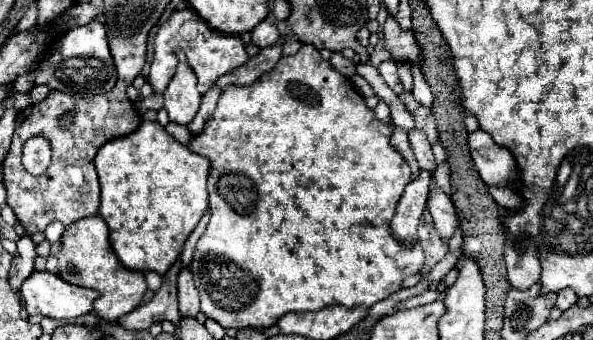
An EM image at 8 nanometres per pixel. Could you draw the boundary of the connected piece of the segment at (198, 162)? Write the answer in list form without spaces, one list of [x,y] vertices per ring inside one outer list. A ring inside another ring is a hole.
[[[144,118],[138,130],[122,138],[108,140],[98,150],[94,164],[102,188],[100,216],[110,228],[110,244],[118,260],[130,270],[154,270],[158,274],[164,274],[180,256],[186,238],[198,226],[208,206],[206,180],[210,172],[210,162],[204,156],[190,152],[188,146],[174,140],[158,122],[150,122]]]

